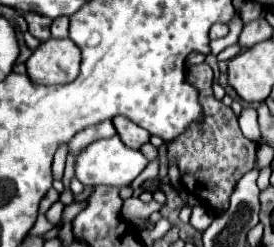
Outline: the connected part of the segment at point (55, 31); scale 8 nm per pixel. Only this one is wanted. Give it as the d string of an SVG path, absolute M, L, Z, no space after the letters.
M67 16L55 18L53 24L51 24L51 34L55 38L67 38L67 34L69 34L69 18Z

